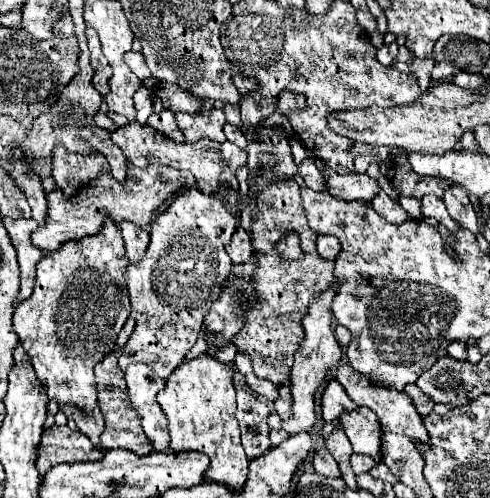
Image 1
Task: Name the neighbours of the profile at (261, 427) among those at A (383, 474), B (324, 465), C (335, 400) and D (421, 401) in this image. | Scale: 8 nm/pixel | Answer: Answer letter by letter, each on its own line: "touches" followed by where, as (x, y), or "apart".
A: apart
B: apart
C: apart
D: apart

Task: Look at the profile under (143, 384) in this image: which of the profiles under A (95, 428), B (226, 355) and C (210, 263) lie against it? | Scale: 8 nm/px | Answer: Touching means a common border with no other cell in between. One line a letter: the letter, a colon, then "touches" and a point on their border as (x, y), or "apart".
A: apart
B: apart
C: touches (148, 367)

